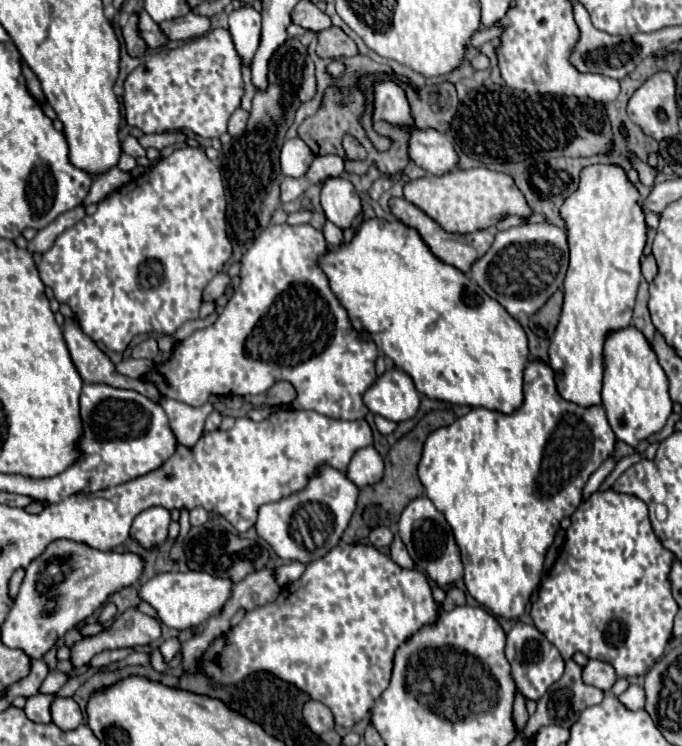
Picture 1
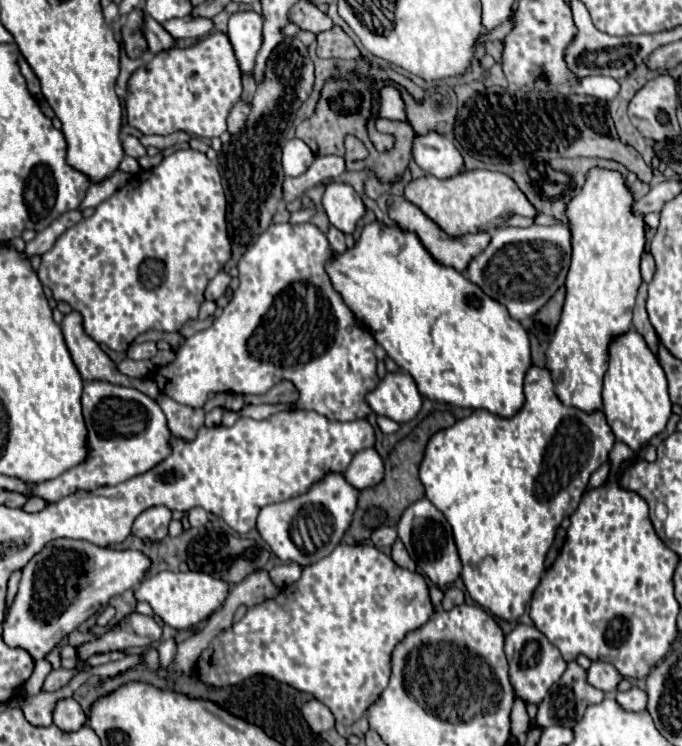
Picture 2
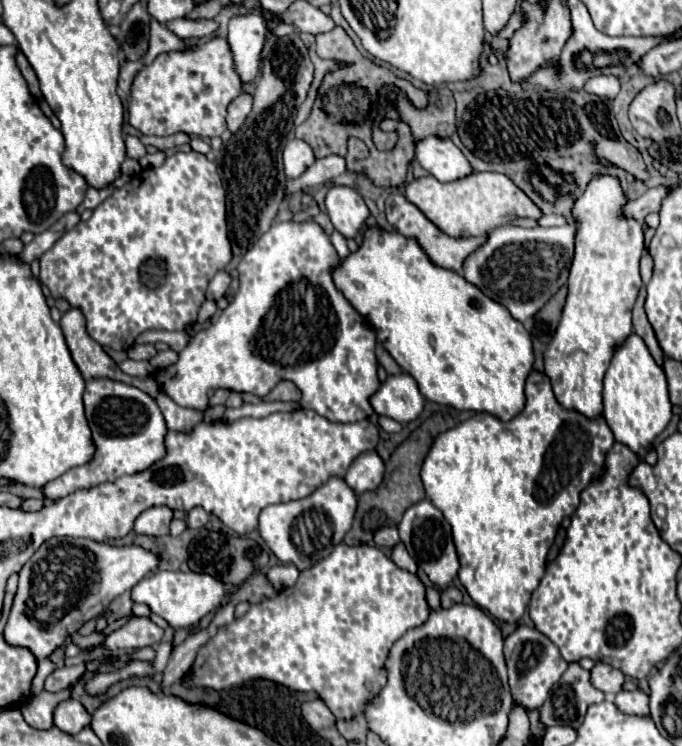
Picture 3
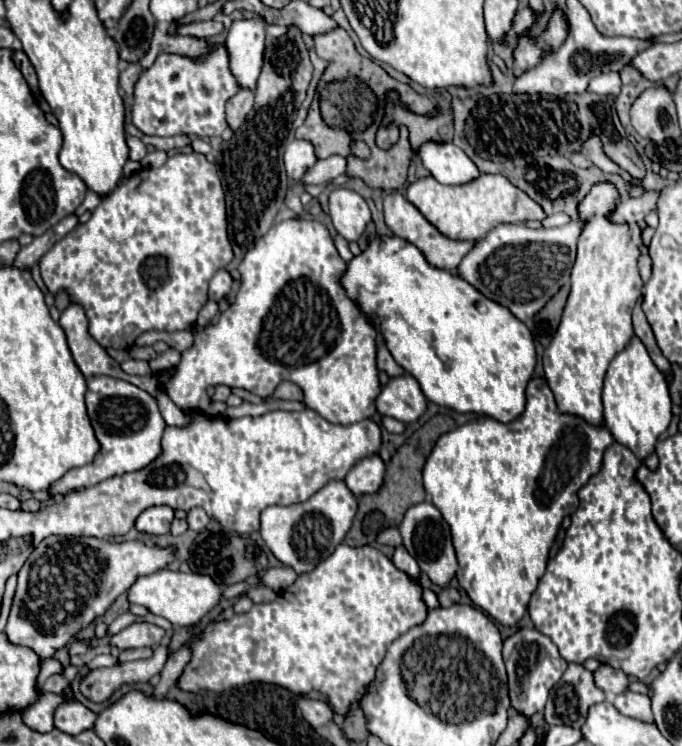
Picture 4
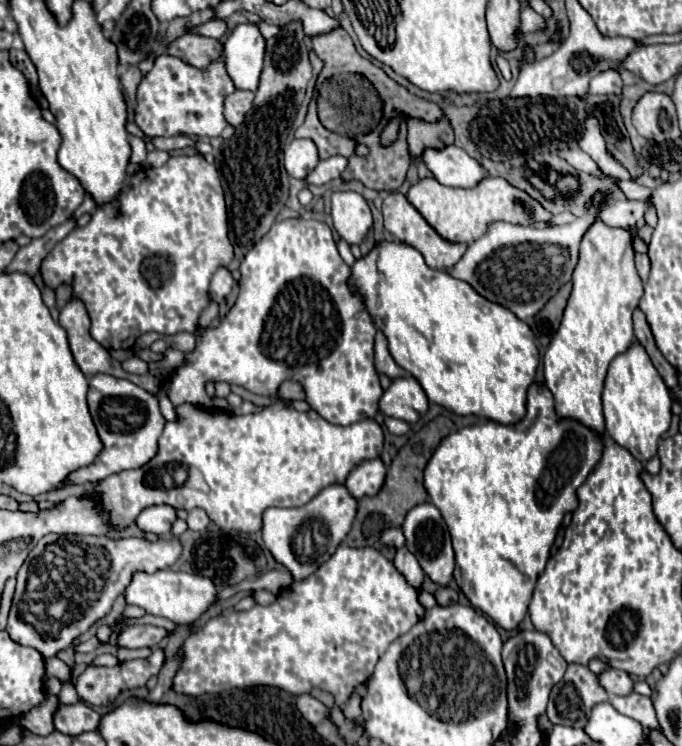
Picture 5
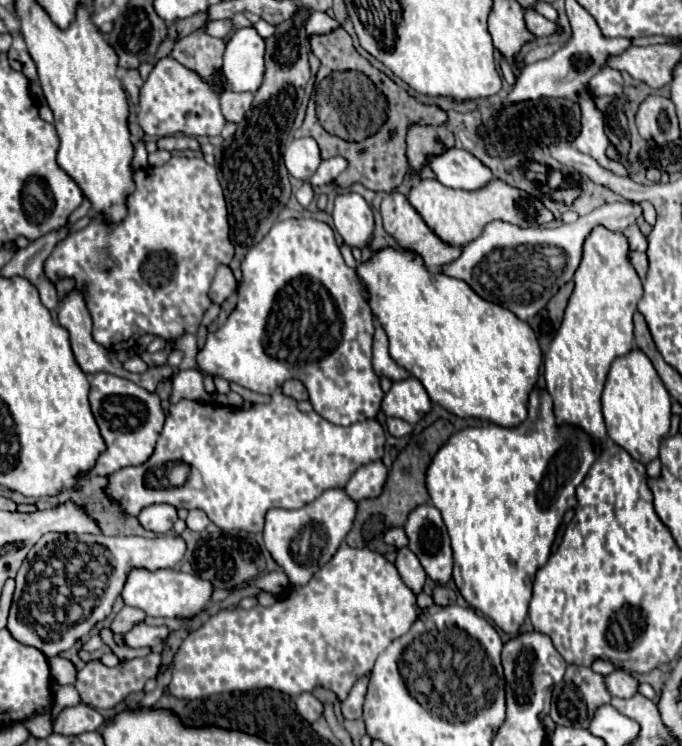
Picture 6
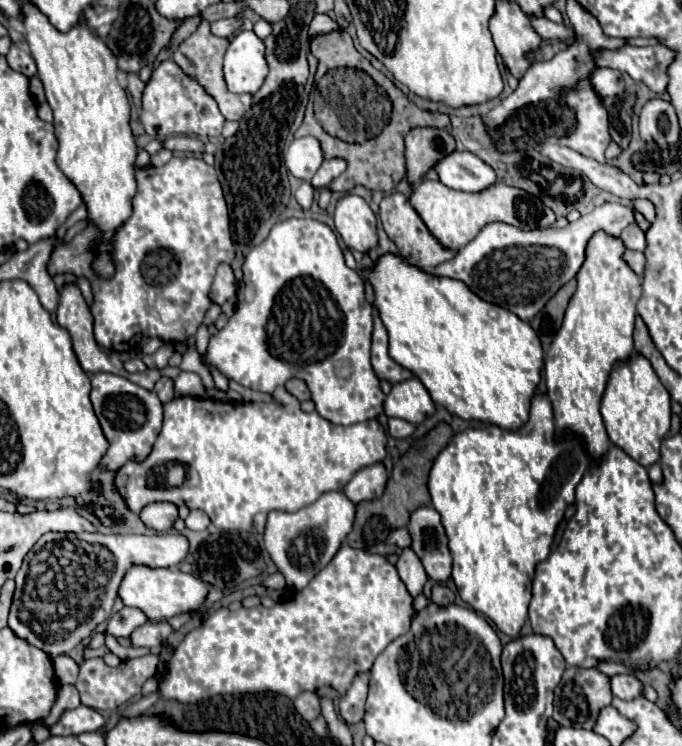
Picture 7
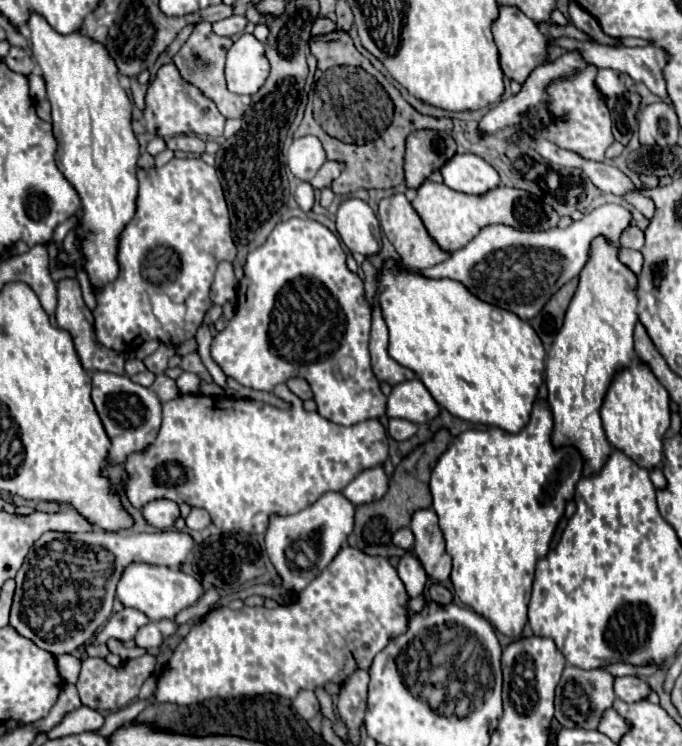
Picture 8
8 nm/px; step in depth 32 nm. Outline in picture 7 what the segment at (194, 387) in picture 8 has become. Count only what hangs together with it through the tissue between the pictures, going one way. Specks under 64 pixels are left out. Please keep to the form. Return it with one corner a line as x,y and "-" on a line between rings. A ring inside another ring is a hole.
180,372
174,378
174,398
190,396
190,398
204,398
204,386
196,372

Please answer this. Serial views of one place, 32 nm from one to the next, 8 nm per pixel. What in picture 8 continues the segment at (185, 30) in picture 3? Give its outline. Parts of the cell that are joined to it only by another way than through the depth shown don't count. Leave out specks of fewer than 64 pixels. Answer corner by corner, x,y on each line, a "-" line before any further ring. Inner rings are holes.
230,16
212,24
212,32
216,32
218,36
238,36
244,32
244,28
246,28
244,16

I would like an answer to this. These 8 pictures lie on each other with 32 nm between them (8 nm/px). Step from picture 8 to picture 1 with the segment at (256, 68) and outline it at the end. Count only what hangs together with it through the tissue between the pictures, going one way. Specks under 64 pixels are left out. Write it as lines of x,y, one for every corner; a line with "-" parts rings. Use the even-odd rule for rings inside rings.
240,6
230,14
230,34
234,38
234,46
244,64
250,64
258,42
260,42
260,12
252,6

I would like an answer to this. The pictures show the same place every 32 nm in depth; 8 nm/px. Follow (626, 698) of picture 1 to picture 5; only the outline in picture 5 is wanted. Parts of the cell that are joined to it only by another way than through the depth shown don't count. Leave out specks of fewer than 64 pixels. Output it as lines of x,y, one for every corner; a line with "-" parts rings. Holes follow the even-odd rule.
628,694
628,696
616,696
612,700
612,706
624,714
624,716
630,716
634,720
638,720
644,728
658,728
658,720
656,720
656,714
654,714
654,708
652,708
652,700
648,696
642,696
642,694

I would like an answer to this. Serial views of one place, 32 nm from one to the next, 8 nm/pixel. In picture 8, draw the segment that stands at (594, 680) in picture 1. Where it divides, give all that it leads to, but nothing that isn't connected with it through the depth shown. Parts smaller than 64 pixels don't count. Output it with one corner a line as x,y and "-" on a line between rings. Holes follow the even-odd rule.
616,676
614,678
614,692
624,702
636,702
648,696
648,684
638,676

